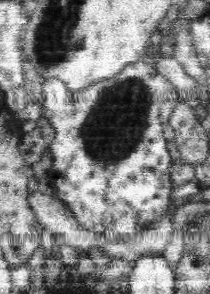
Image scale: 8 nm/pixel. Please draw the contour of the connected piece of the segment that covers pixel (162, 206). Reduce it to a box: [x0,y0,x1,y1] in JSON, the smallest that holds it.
[41,59,185,243]

